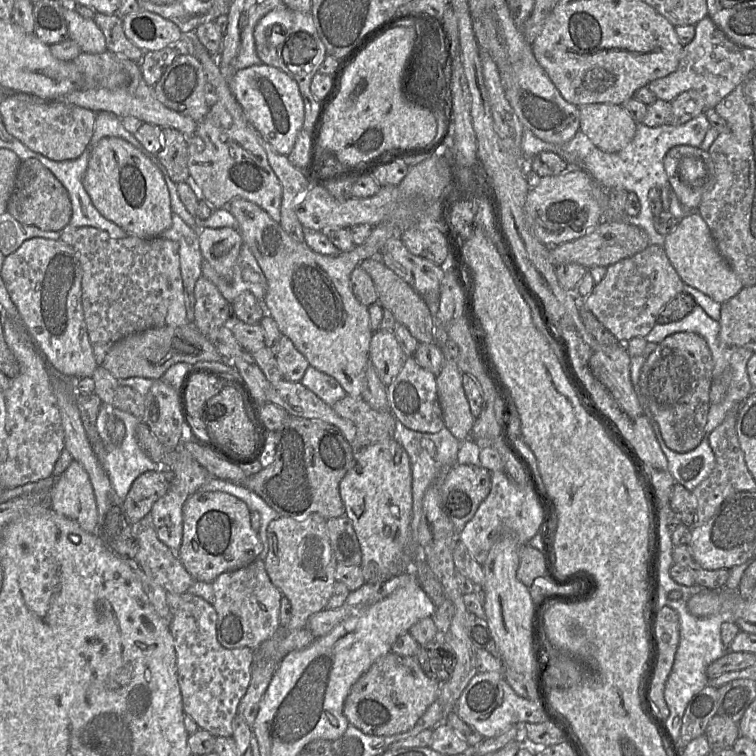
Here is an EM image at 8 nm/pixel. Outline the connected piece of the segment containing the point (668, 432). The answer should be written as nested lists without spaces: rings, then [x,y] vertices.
[[[693,332],[667,336],[645,358],[636,393],[647,416],[658,424],[667,447],[676,452],[694,450],[705,436],[712,370],[713,359],[706,341]]]

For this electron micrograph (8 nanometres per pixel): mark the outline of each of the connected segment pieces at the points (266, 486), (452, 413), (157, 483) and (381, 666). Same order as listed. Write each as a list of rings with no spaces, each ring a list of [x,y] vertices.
[[[289,415],[283,422],[283,424],[279,427],[279,429],[276,430],[274,433],[276,443],[276,452],[274,460],[269,466],[262,468],[262,470],[258,473],[254,473],[250,476],[247,476],[246,479],[244,479],[244,481],[242,482],[242,484],[249,490],[259,495],[272,509],[274,509],[278,513],[278,517],[303,518],[311,514],[318,514],[327,520],[330,518],[345,515],[345,506],[340,496],[339,484],[341,479],[347,473],[347,471],[350,468],[355,467],[356,461],[354,450],[351,444],[346,440],[346,438],[342,434],[342,432],[336,426],[321,420],[307,419]]]
[[[444,358],[436,383],[445,428],[459,441],[470,438],[475,418],[463,389],[462,372],[456,362]]]
[[[167,469],[141,474],[133,482],[123,502],[127,519],[134,524],[148,515],[153,504],[167,493],[172,482],[173,474]]]
[[[389,652],[385,656],[378,659],[351,687],[349,694],[347,695],[344,706],[343,706],[343,714],[345,715],[348,722],[359,729],[362,733],[371,736],[392,736],[395,734],[400,734],[403,732],[407,732],[412,729],[418,720],[422,717],[422,715],[426,712],[428,707],[433,704],[438,698],[440,684],[430,679],[425,675],[423,670],[421,669],[416,657],[402,657],[392,652]]]

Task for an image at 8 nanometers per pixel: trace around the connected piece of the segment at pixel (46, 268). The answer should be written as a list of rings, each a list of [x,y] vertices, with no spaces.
[[[26,240],[15,252],[5,257],[1,277],[22,323],[51,369],[67,379],[91,378],[99,365],[95,360],[84,320],[81,302],[82,269],[74,248],[60,240]]]

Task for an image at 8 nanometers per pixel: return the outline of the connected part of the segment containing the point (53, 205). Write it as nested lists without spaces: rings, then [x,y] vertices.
[[[29,158],[20,162],[6,212],[21,224],[61,232],[70,222],[72,207],[65,187],[37,159]]]

